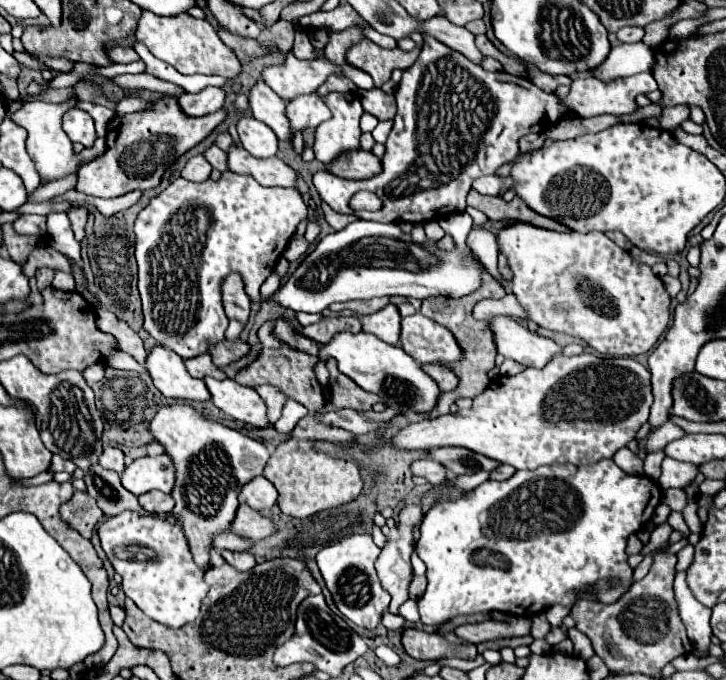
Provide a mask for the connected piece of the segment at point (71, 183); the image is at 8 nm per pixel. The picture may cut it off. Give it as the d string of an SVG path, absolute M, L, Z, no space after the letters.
M78 170L75 174L69 175L68 177L49 182L45 185L40 185L32 196L28 197L28 201L31 202L43 202L51 201L55 196L64 194L65 192L75 189L77 183Z

